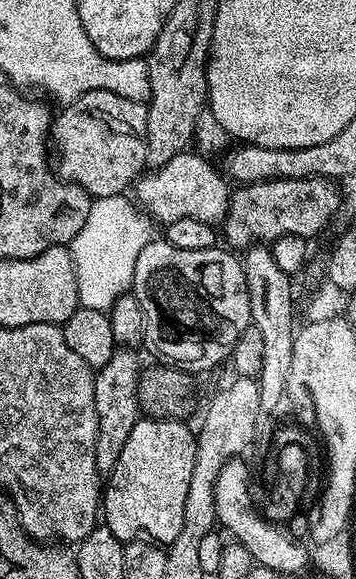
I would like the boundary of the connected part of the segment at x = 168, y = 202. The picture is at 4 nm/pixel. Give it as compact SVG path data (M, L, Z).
M189 150L178 154L161 168L145 171L136 180L135 199L153 221L161 220L161 225L164 226L170 222L178 222L178 218L198 218L198 222L206 222L213 226L223 221L224 215L228 212L230 199L229 181L222 174L220 177L210 161L195 156L194 152Z

